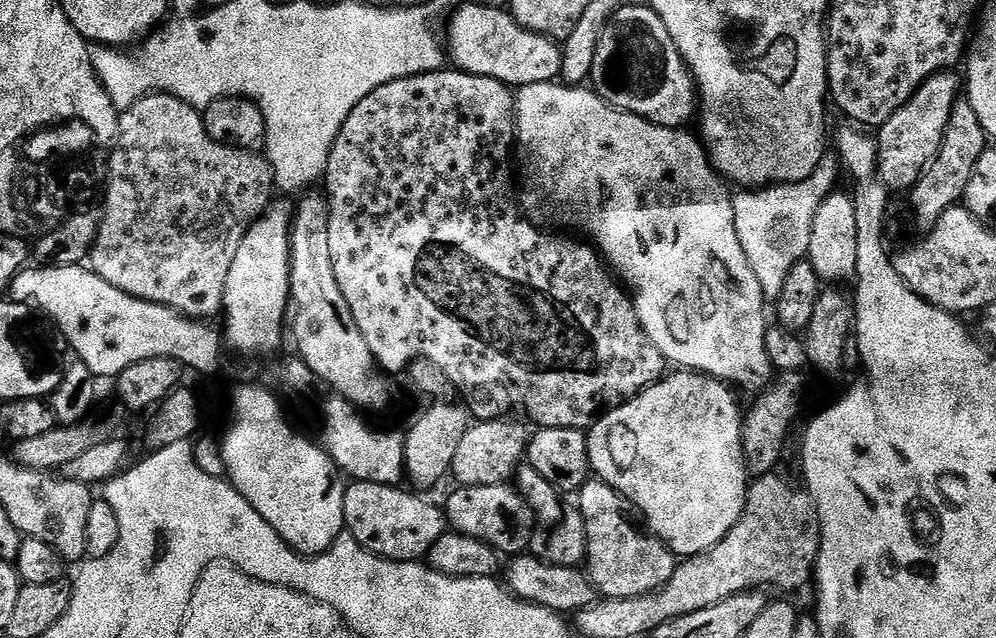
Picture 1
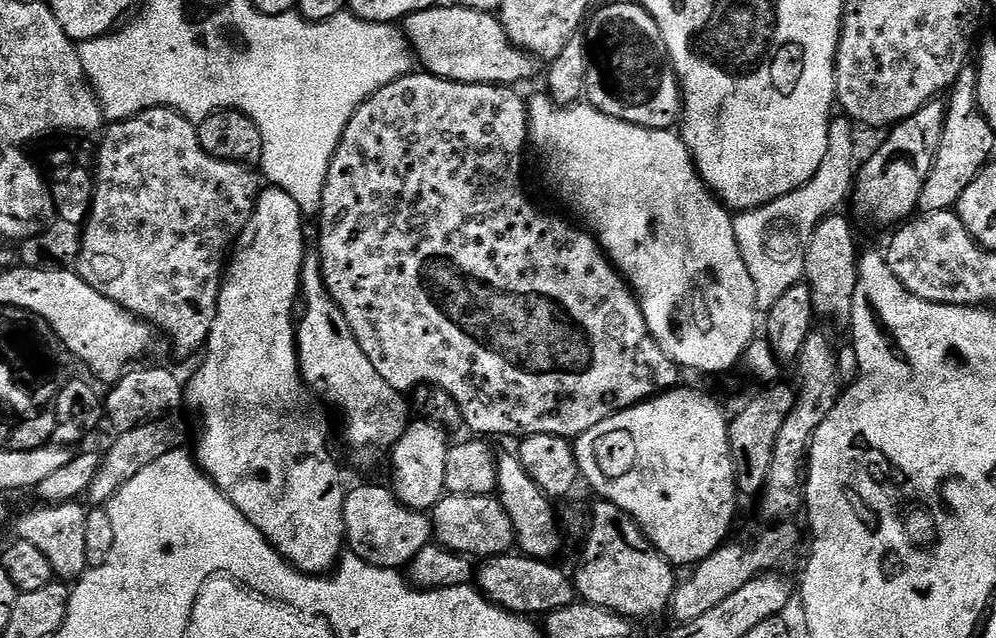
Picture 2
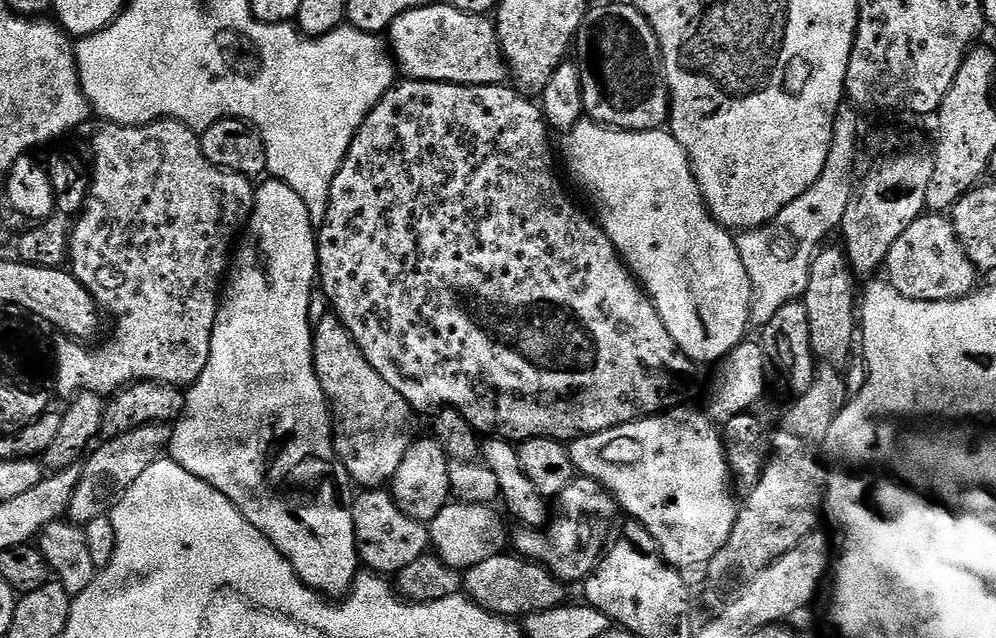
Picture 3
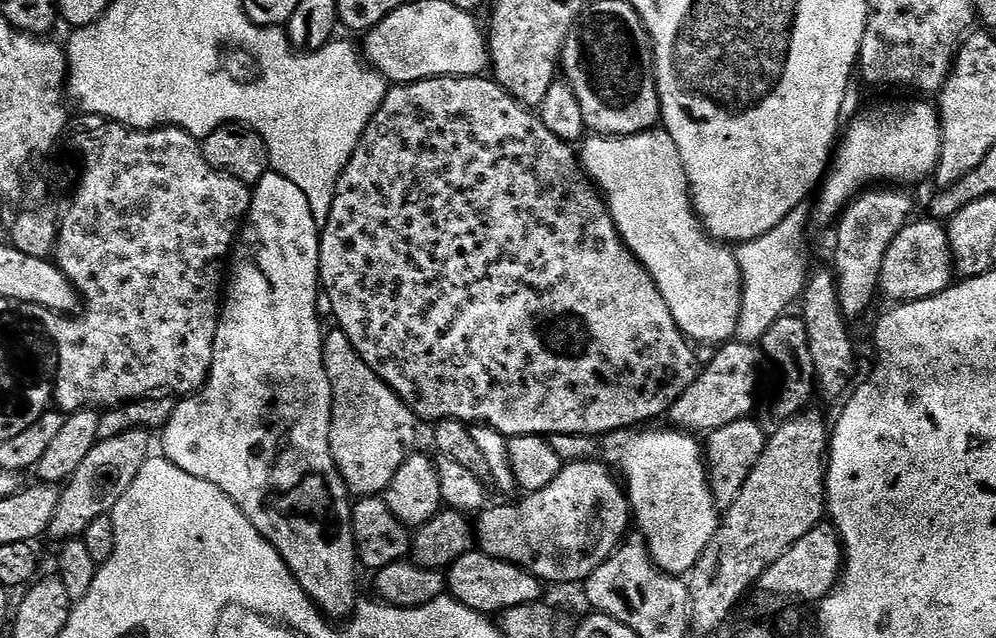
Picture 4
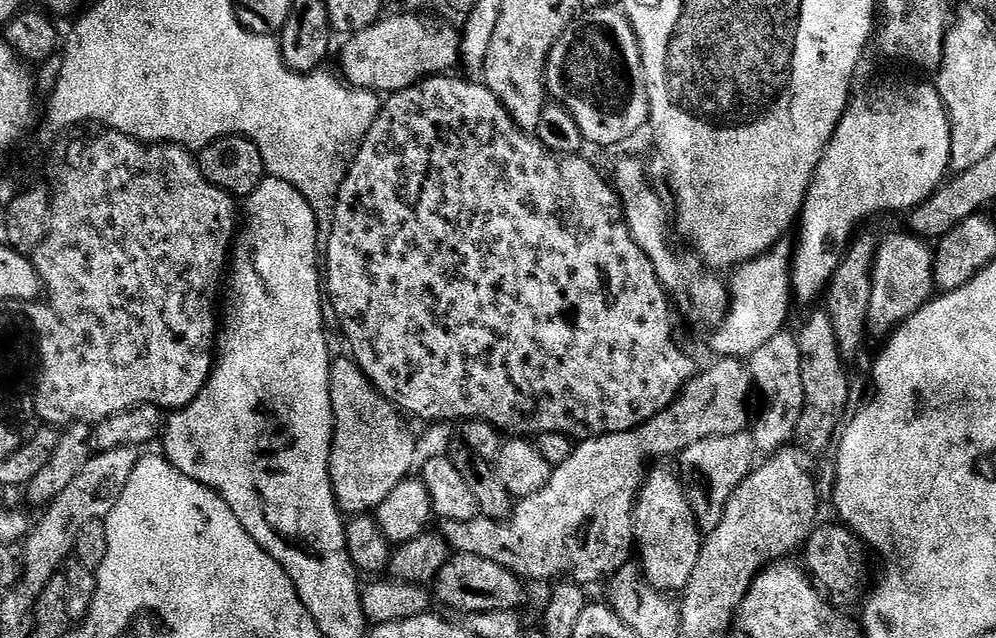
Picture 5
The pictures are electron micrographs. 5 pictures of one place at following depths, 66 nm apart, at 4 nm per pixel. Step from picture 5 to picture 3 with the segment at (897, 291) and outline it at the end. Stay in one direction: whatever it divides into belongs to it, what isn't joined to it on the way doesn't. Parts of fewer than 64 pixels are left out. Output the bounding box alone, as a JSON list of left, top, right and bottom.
[886,214,978,300]

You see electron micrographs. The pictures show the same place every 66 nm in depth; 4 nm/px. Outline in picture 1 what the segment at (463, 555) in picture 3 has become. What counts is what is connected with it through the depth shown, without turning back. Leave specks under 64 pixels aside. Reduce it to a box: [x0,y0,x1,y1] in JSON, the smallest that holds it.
[446,483,536,558]

